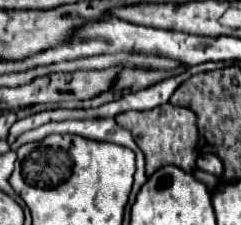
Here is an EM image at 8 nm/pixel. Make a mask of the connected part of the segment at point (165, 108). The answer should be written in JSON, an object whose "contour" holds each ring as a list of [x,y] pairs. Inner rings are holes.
{"contour":[[[164,103],[152,111],[120,113],[116,115],[116,123],[120,123],[120,127],[132,133],[132,137],[136,139],[136,145],[146,155],[146,175],[148,177],[164,165],[176,165],[188,173],[196,171],[198,129],[196,129],[196,115],[190,109]]]}

